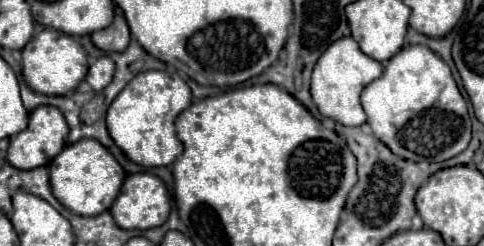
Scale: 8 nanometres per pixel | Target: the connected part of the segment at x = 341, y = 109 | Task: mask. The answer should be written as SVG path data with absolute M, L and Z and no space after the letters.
M346 36L330 44L330 48L320 56L312 72L310 92L322 116L328 116L344 126L362 126L366 122L366 112L360 104L360 92L364 90L364 86L368 86L372 80L380 76L382 76L382 64L370 60L370 56L366 56L358 48L358 42L352 36Z

